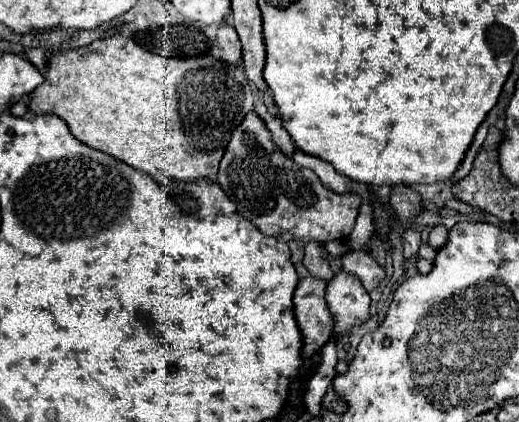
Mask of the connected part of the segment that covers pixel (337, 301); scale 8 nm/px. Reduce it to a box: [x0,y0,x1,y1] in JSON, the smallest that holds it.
[325,272,371,336]

